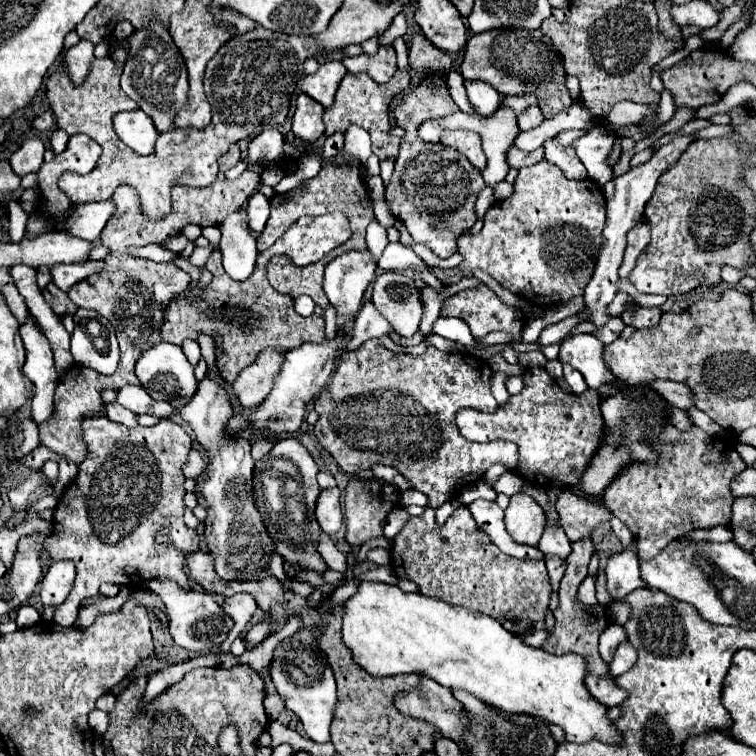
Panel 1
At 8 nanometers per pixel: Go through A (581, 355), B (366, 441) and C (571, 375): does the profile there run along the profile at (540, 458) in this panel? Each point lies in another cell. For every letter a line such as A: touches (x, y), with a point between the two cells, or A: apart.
A: touches (594, 390)
B: touches (486, 441)
C: touches (578, 394)

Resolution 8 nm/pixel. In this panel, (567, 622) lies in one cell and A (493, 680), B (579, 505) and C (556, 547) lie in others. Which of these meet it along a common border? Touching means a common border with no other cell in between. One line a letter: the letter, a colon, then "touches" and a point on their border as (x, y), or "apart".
A: touches (569, 654)
B: touches (581, 540)
C: touches (570, 551)

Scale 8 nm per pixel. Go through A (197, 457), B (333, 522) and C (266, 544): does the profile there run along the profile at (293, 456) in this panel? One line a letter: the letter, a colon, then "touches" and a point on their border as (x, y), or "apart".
A: apart
B: touches (314, 512)
C: touches (261, 518)

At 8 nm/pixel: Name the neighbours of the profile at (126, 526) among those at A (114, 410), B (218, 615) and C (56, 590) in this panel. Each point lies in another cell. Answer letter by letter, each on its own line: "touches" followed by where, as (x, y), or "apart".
A: touches (119, 422)
B: touches (171, 581)
C: touches (74, 579)

